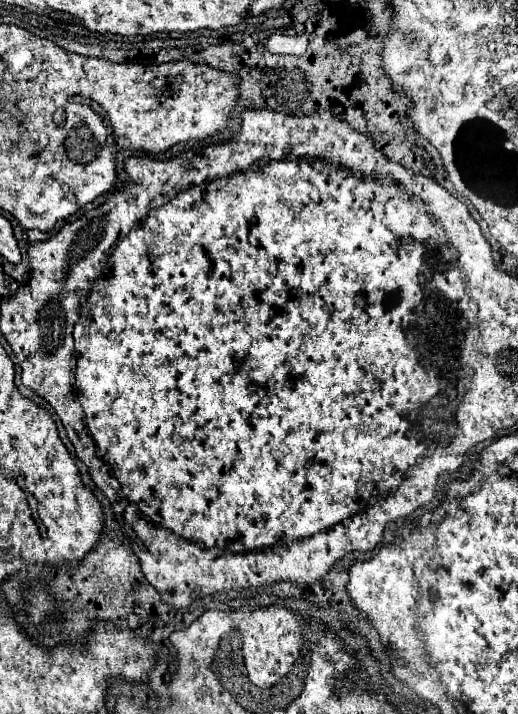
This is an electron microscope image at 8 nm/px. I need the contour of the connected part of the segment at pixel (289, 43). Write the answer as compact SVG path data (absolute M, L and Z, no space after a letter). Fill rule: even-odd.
M274 34L270 36L264 46L272 54L292 54L292 56L302 56L310 44L310 38L306 34L300 36L284 36L284 34Z

